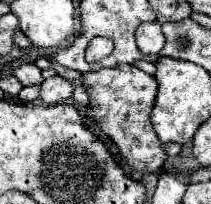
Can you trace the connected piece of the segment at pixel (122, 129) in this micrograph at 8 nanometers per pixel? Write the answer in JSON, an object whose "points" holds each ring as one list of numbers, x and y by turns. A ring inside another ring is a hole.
{"points":[[116,65,112,69,90,71,82,75,82,83,92,99,90,115,98,119,100,127,118,145,122,157,138,171,158,171,168,155,160,147,160,139,150,123,150,109,158,91,158,83,152,75,140,71,136,65]]}

